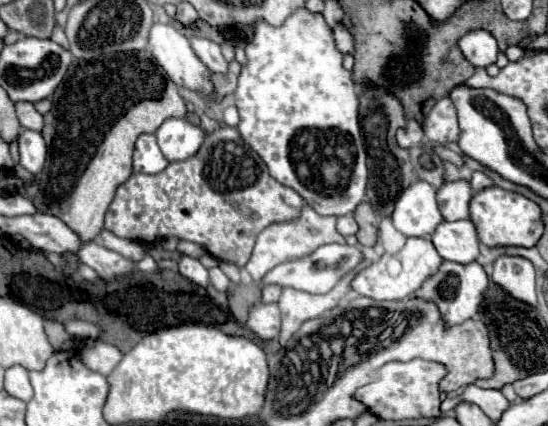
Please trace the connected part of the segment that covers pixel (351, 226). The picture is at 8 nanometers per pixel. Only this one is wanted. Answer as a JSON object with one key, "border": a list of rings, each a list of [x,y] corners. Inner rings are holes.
{"border":[[[343,215],[343,217],[337,217],[337,231],[341,235],[355,235],[357,233],[357,223],[353,219],[353,215]]]}

